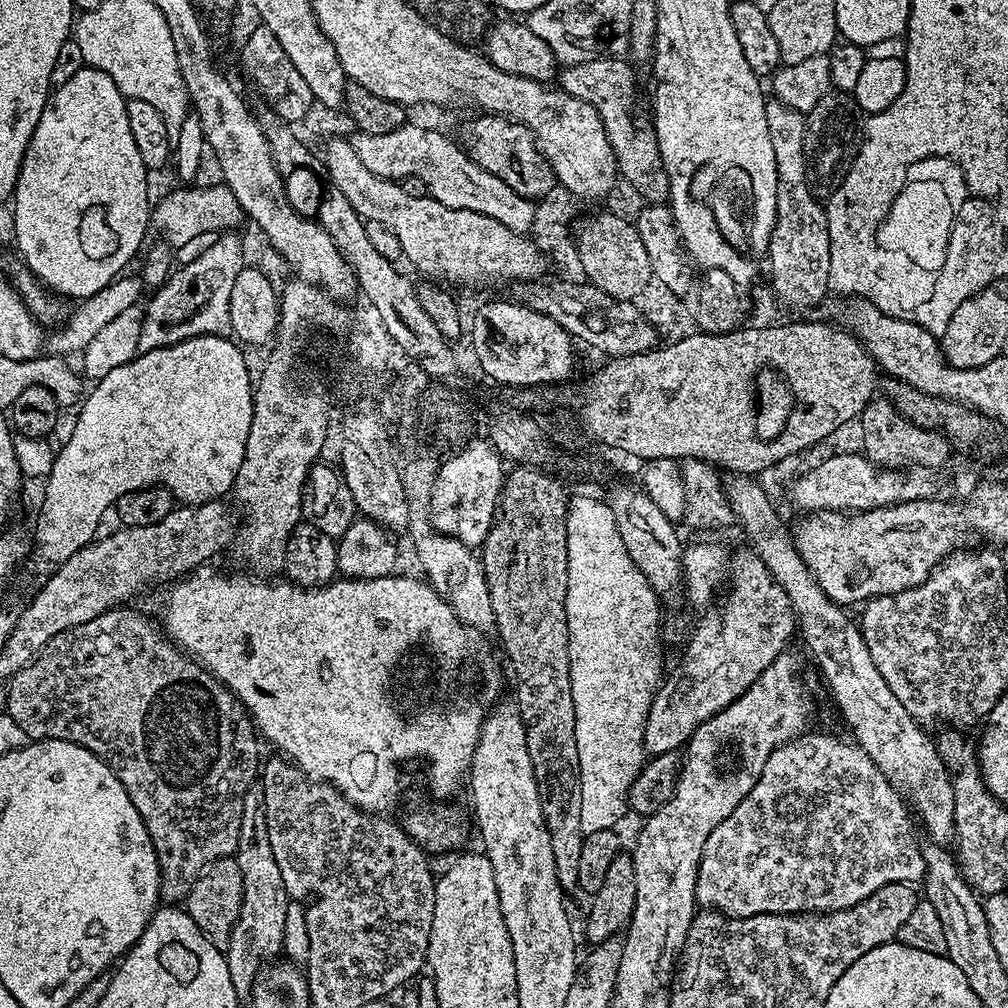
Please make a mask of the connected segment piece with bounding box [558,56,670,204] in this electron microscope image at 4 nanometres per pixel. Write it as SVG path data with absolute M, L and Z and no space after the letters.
M599 56L596 60L567 65L559 73L558 84L574 98L594 106L602 118L606 134L616 152L616 167L623 183L625 180L641 196L641 201L663 204L668 200L670 190L666 166L658 150L655 127L648 122L639 124L636 121L636 72L631 68L633 65L625 60L616 56Z

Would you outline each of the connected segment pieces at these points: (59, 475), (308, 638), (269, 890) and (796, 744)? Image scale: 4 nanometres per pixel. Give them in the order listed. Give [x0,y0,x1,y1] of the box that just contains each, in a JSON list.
[[30,336,254,578],[162,566,501,814],[226,786,290,998],[696,735,924,918]]

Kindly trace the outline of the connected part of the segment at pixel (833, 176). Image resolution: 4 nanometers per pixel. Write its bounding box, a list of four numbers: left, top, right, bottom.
[804,90,862,202]

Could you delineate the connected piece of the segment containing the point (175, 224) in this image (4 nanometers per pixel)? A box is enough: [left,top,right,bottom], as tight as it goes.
[150,182,245,250]

